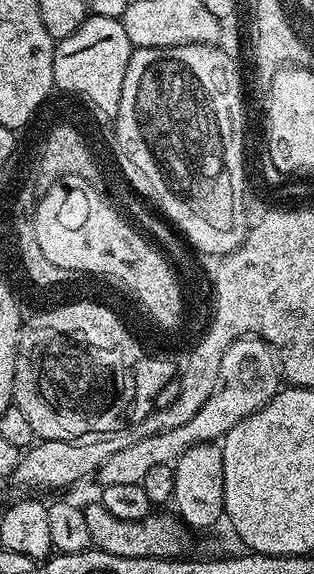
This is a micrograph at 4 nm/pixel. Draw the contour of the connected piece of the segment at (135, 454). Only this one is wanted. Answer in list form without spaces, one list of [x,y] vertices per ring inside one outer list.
[[[249,335],[239,337],[222,355],[220,368],[222,384],[212,392],[210,399],[202,403],[198,415],[190,419],[190,423],[182,423],[182,427],[174,427],[174,431],[155,433],[149,437],[138,439],[138,443],[130,443],[130,447],[110,455],[106,463],[94,474],[101,486],[114,483],[134,483],[138,485],[146,477],[147,472],[159,465],[172,465],[190,447],[207,441],[219,442],[242,419],[254,415],[282,388],[282,370],[280,359],[275,349],[261,337]]]

